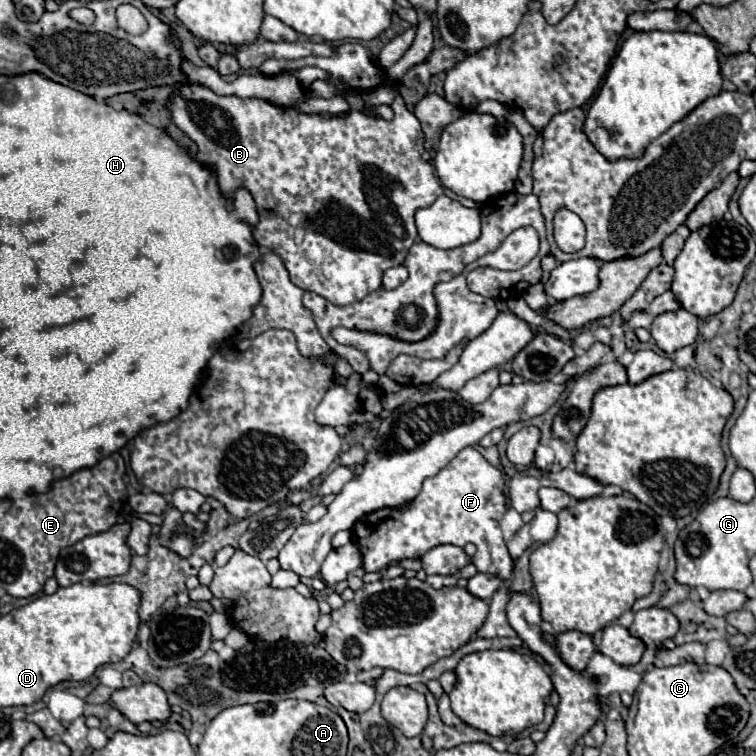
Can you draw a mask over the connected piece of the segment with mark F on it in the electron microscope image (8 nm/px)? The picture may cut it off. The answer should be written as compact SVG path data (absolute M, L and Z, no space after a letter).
M465 447L447 467L425 479L423 489L413 501L413 507L405 507L401 511L387 509L381 523L373 527L373 535L355 539L363 553L365 571L385 569L389 561L419 559L437 545L449 543L463 547L465 543L473 543L477 547L475 563L479 563L479 571L507 579L513 569L513 561L499 525L507 503L503 485L501 471L489 465L473 447Z

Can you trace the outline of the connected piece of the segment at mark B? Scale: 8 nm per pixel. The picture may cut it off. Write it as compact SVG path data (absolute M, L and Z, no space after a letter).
M185 83L181 87L181 91L171 97L171 103L169 103L173 123L197 143L199 151L195 155L195 161L215 171L221 195L227 197L227 199L233 199L235 191L239 187L247 189L253 195L253 201L255 201L255 207L257 207L257 215L259 215L259 223L253 225L253 237L255 237L257 245L261 247L261 251L275 251L283 259L283 263L285 263L285 267L287 267L287 271L291 275L291 281L297 287L301 287L305 291L311 291L311 293L317 293L317 295L329 299L333 305L339 305L339 307L355 303L355 301L361 301L365 295L369 295L371 291L381 287L381 275L383 275L385 269L403 265L409 247L417 239L417 229L415 229L415 221L413 221L415 209L429 207L439 195L443 194L451 197L451 199L455 199L467 208L476 206L474 201L457 196L449 189L441 187L439 177L437 177L435 167L433 167L433 161L431 161L431 153L423 147L425 139L423 139L421 125L419 125L417 117L405 107L401 97L397 97L393 101L393 105L391 105L391 109L395 111L393 121L385 121L385 119L377 119L377 117L365 115L361 111L361 103L359 103L361 97L359 95L351 95L349 101L355 101L351 105L349 113L325 117L321 113L301 113L295 107L277 107L273 103L265 103L265 99L253 99L253 97L241 99L241 97L235 97L235 95L217 95L217 93L209 91L205 85Z

